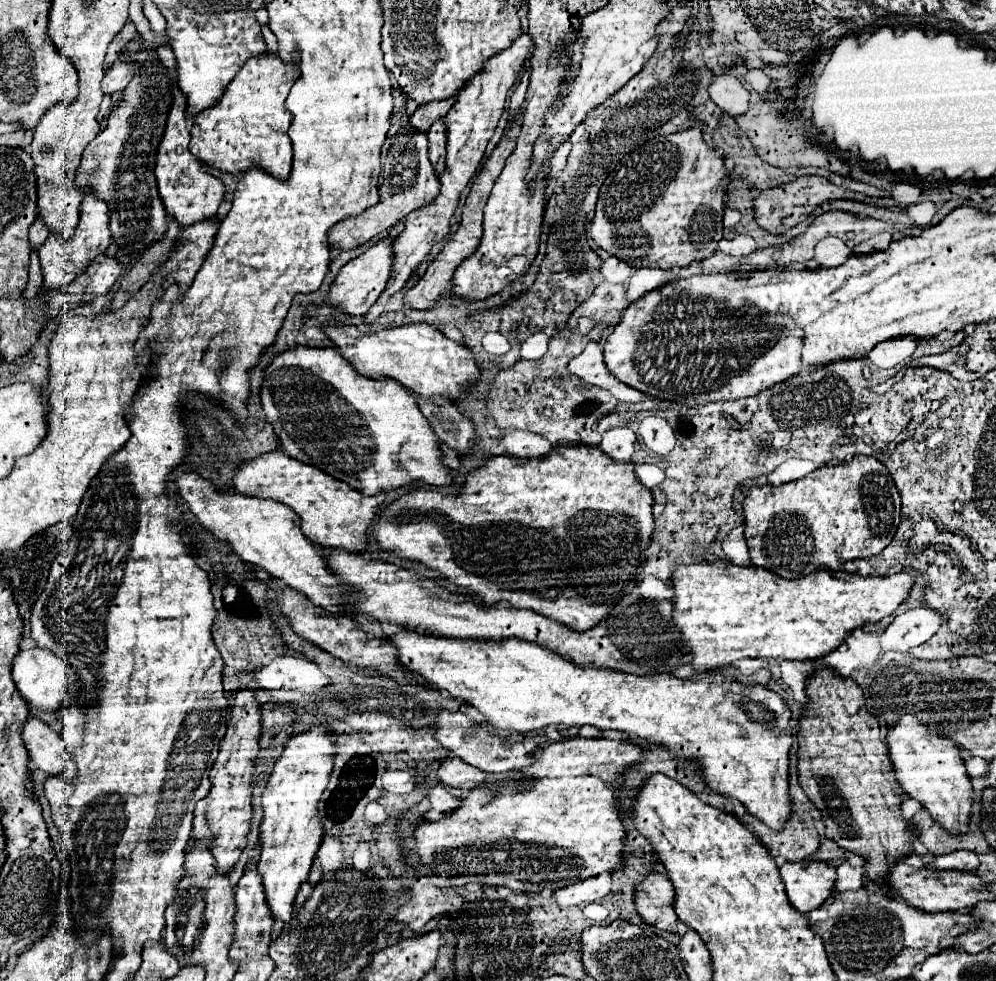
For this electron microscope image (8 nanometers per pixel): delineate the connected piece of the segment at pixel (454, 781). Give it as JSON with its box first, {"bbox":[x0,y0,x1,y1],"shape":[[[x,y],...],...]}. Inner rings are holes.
{"bbox":[438,757,490,791],"shape":[[[452,757],[452,759],[440,761],[438,779],[448,787],[456,787],[456,789],[462,789],[462,791],[472,791],[476,787],[484,787],[488,783],[490,775],[472,767],[472,765],[468,765],[468,763],[464,763],[458,757]]]}

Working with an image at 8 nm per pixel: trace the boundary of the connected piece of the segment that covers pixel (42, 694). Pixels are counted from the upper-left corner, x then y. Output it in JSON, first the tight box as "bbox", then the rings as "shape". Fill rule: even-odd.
{"bbox":[12,647,68,709],"shape":[[[32,647],[32,649],[22,649],[18,651],[18,655],[14,657],[12,663],[12,677],[14,683],[20,691],[20,695],[34,705],[36,709],[60,709],[66,693],[68,693],[68,667],[64,661],[60,661],[54,651],[48,649],[40,649],[40,647]]]}

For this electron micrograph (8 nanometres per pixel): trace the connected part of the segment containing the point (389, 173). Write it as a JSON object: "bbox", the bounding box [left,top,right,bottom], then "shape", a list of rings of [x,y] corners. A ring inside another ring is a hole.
{"bbox":[328,125,440,251],"shape":[[[406,125],[400,131],[400,135],[396,137],[394,145],[390,147],[388,155],[386,155],[386,159],[382,161],[382,179],[384,181],[380,185],[380,201],[376,207],[370,207],[362,215],[350,217],[350,219],[334,225],[328,231],[328,243],[332,249],[340,249],[340,251],[356,249],[356,247],[368,243],[370,239],[374,239],[376,235],[380,235],[382,231],[388,231],[390,227],[394,227],[408,213],[422,209],[436,199],[436,195],[440,191],[440,183],[428,161],[428,139],[424,133],[412,131],[410,125]]]}

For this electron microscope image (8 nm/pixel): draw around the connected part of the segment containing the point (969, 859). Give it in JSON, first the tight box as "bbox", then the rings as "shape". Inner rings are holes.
{"bbox":[932,851,980,871],"shape":[[[954,851],[950,855],[940,855],[934,857],[932,865],[940,871],[950,869],[950,871],[976,871],[980,867],[978,855],[972,851]]]}

